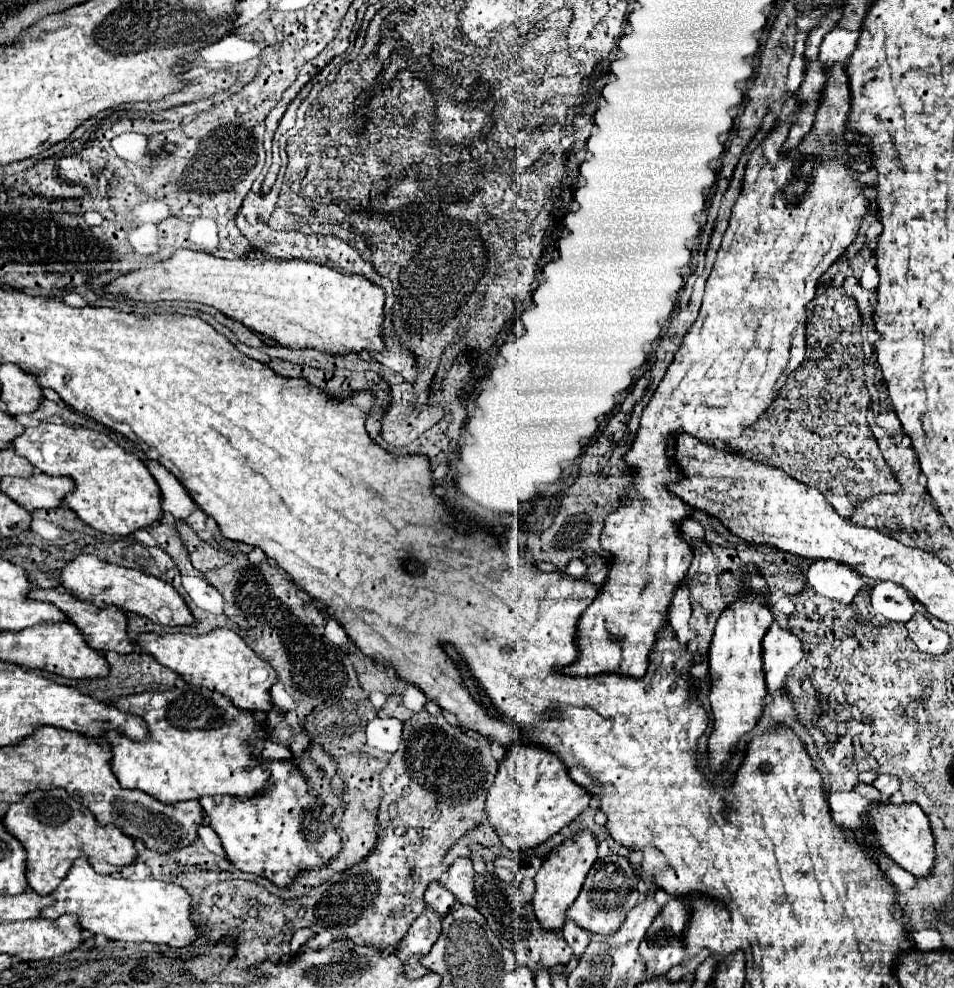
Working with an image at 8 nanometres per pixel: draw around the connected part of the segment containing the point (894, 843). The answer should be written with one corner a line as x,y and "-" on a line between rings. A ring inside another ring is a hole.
872,803
864,813
862,813
862,823
864,827
874,833
876,843
880,849
892,857
900,867
904,867
908,873
916,877
924,877
932,871
932,861
934,861
934,837
928,825
928,817
922,811
918,803

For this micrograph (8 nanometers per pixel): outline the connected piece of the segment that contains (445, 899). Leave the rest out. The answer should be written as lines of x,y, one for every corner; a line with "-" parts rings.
432,881
426,889
426,905
432,907
434,911
438,911
440,915
446,915
454,909
456,897
440,883
440,881

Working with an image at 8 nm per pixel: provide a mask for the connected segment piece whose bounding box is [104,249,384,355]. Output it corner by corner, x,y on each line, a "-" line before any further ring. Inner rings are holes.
176,249
168,259
146,263
140,269
128,271
124,277
116,277
104,285
104,293
136,299
136,301
196,301
216,307
224,315
240,321
252,331
276,339
290,347
314,347
332,355
362,353
362,351
382,351
382,321
384,321
384,289
370,283
364,275
346,275
328,265
308,261
308,259
220,259
202,251

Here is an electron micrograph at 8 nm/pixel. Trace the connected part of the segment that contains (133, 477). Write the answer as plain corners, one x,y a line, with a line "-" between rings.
40,423
38,427
26,427
22,435
18,435
12,441
12,449
26,457
38,471
54,477
72,477
76,483
76,489
64,497
64,503
92,529
110,533
110,535
130,535
136,529
152,525
162,509
160,509
160,489
146,469
146,465
134,455
118,447
106,433
98,433
84,427
72,427
72,425
56,425
56,423

